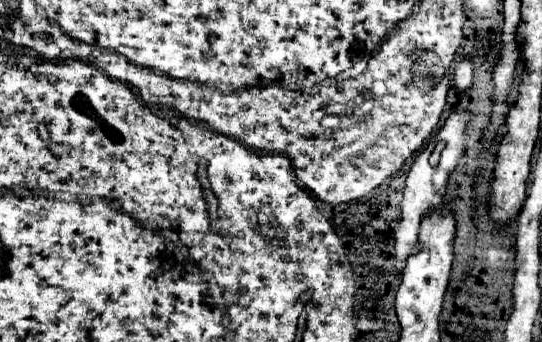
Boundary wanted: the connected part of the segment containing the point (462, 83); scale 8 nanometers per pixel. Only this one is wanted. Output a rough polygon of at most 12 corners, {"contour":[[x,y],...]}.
{"contour":[[456,64],[454,82],[458,90],[472,88],[472,64]]}

